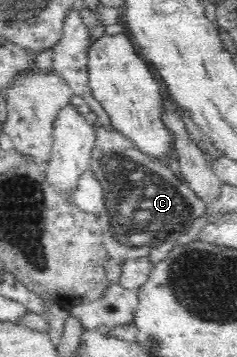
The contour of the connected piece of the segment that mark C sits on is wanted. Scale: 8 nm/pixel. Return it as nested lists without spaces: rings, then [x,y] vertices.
[[[94,126],[94,130],[95,141],[90,153],[90,170],[104,189],[107,204],[99,214],[98,221],[102,226],[105,248],[111,258],[117,261],[149,258],[151,251],[161,243],[175,241],[180,235],[187,235],[195,219],[205,214],[206,204],[193,194],[184,180],[179,180],[169,168],[159,166],[157,162],[150,162],[149,158],[145,158],[145,155],[133,146],[129,138],[121,135],[113,127]]]

